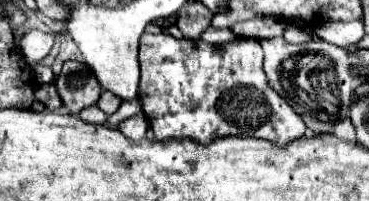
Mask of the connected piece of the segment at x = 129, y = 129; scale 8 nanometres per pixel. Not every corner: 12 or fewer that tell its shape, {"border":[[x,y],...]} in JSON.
{"border":[[143,114],[131,116],[119,124],[127,138],[145,138],[147,118]]}

